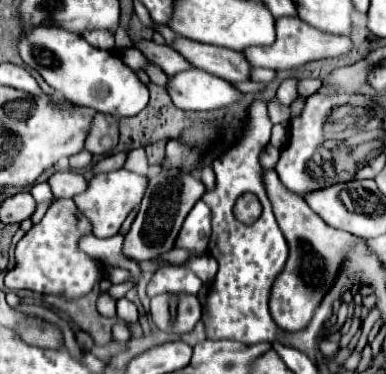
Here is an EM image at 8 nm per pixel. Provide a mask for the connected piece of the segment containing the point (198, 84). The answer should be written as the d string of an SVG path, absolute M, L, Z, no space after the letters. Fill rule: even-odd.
M199 68L185 70L169 78L167 92L173 98L173 104L181 110L225 108L239 102L243 96L231 82L225 82Z

